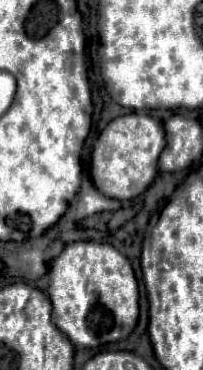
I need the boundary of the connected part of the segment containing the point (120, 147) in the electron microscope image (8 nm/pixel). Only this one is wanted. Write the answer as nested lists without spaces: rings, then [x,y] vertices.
[[[126,114],[114,118],[98,136],[92,150],[92,182],[100,194],[116,200],[128,200],[142,194],[156,176],[156,164],[166,136],[162,122],[148,114]]]

